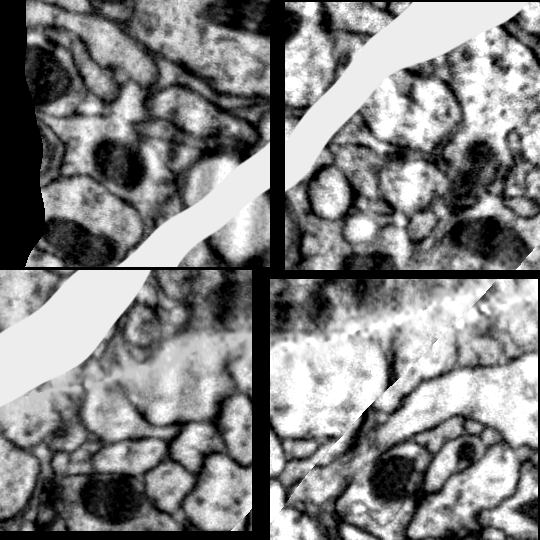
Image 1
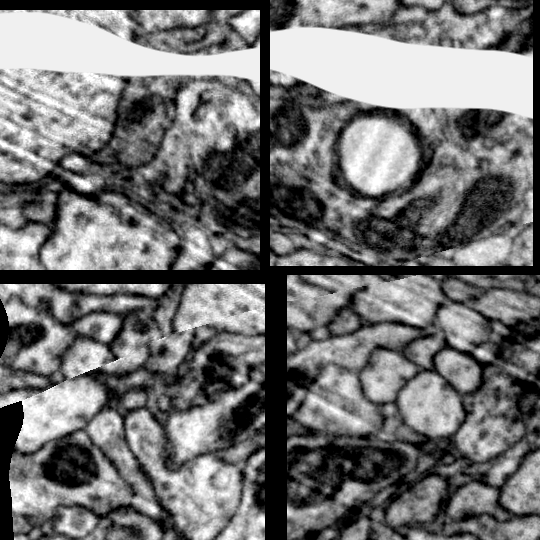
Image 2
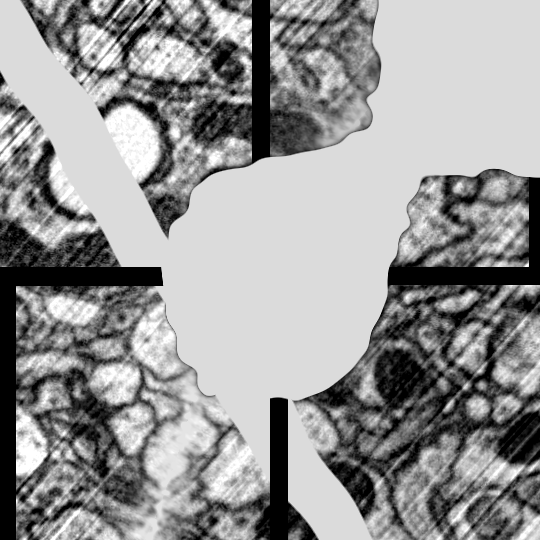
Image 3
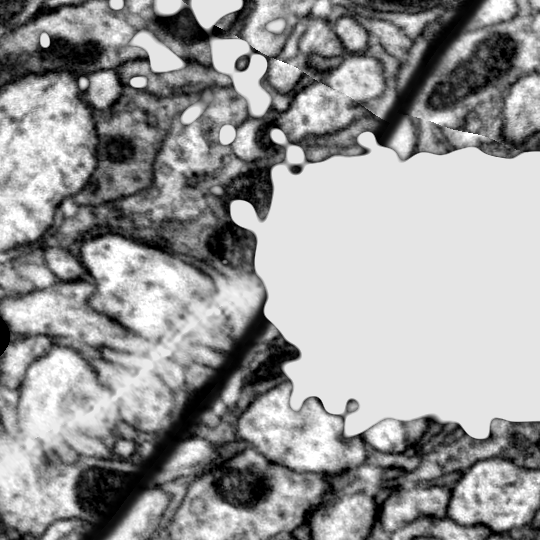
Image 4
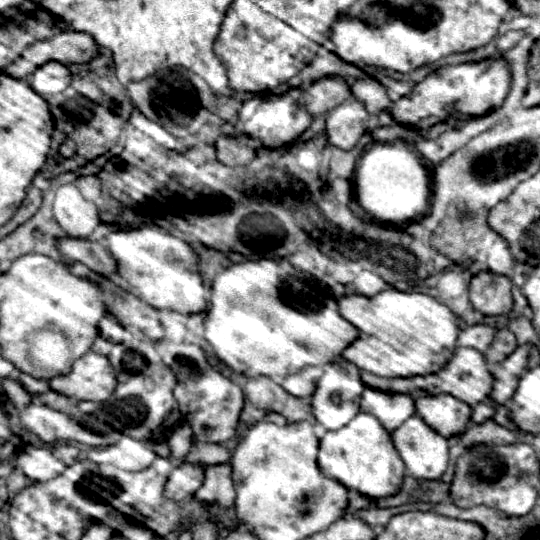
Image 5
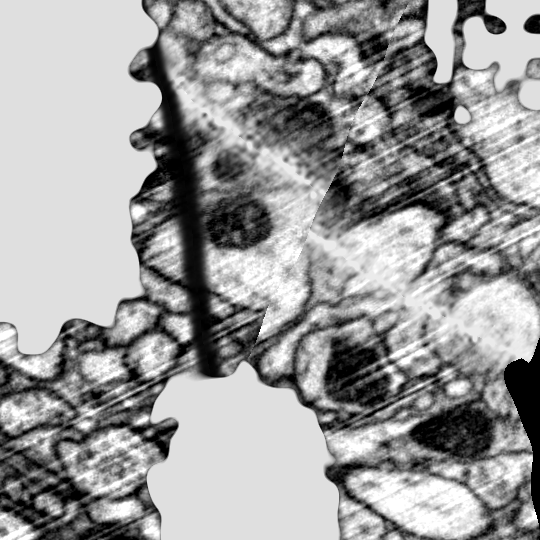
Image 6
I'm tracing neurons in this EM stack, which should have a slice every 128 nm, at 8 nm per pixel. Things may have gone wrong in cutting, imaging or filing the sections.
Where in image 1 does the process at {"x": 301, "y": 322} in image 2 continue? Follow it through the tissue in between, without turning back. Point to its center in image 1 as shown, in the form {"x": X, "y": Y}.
{"x": 313, "y": 392}

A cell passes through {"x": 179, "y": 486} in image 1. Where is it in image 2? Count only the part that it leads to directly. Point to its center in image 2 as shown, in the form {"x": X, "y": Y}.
{"x": 465, "y": 373}

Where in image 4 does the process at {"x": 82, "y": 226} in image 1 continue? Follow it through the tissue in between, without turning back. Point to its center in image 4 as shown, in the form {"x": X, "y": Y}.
{"x": 539, "y": 101}

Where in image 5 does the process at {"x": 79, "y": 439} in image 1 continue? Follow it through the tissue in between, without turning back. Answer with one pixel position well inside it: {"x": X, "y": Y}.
{"x": 483, "y": 411}

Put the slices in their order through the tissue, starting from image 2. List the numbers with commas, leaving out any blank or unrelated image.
2, 3, 4, 6, 5, 1

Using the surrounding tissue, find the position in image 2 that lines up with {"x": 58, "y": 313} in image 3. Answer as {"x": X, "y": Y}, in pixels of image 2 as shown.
{"x": 503, "y": 252}

